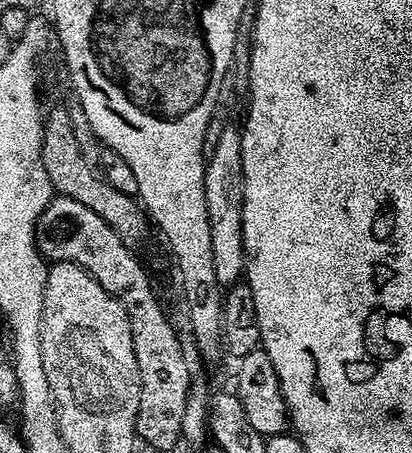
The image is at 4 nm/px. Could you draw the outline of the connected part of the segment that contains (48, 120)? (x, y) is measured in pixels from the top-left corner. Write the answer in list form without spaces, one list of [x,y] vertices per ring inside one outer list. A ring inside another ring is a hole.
[[[56,106],[52,113],[44,116],[44,137],[42,138],[42,162],[46,166],[46,174],[50,178],[53,189],[59,195],[66,198],[74,198],[74,202],[82,202],[82,206],[90,206],[118,238],[122,238],[125,244],[137,246],[144,240],[144,235],[150,229],[150,221],[141,205],[133,197],[122,194],[122,190],[114,190],[99,175],[97,170],[85,165],[81,151],[78,150],[77,139],[74,138],[70,117],[63,106]]]

